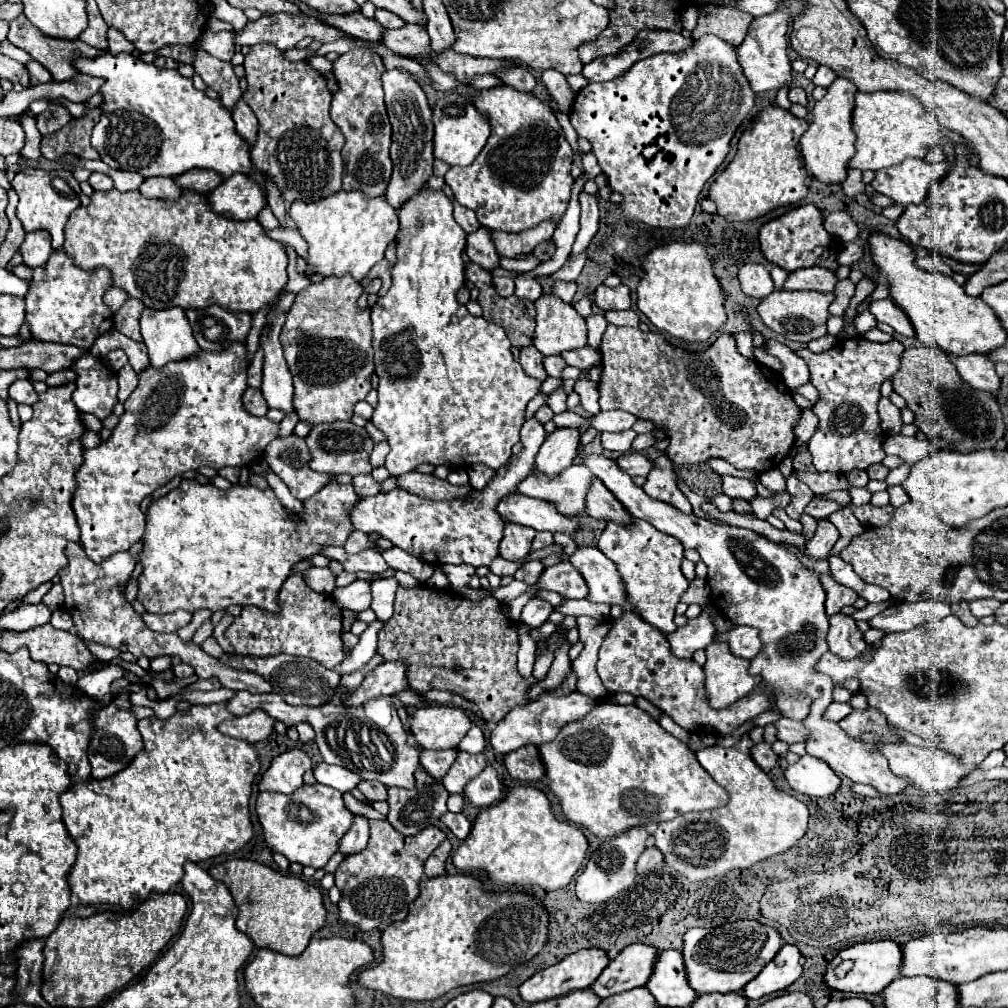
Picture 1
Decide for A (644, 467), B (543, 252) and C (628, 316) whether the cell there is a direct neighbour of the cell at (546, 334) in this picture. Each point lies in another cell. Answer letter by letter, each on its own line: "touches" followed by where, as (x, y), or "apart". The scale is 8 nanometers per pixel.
A: apart
B: apart
C: apart

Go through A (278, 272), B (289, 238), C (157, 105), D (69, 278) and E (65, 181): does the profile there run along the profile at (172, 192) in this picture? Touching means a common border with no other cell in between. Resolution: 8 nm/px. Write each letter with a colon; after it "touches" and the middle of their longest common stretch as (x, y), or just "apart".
A: touches (159, 198)
B: apart
C: touches (158, 176)
D: apart
E: apart

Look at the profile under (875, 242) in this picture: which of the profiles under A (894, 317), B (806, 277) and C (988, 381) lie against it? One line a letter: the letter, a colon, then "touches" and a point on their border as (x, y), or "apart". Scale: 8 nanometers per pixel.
A: touches (904, 313)
B: apart
C: touches (968, 354)

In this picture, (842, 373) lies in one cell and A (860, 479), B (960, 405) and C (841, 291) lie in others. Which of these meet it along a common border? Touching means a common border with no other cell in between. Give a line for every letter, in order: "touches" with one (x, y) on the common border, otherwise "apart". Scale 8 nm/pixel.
A: touches (855, 469)
B: touches (900, 364)
C: apart

